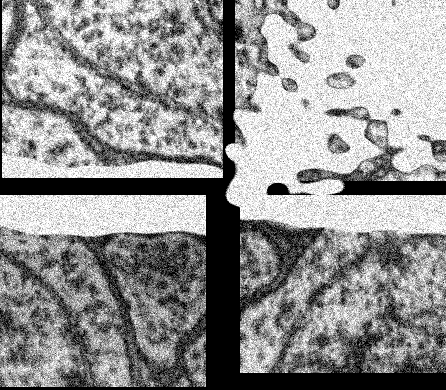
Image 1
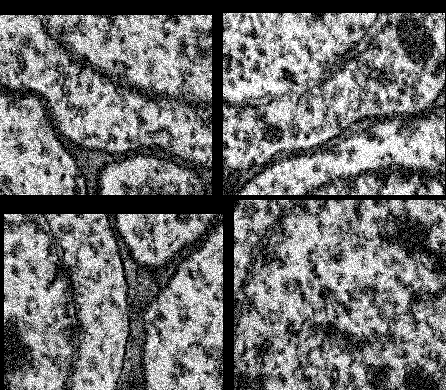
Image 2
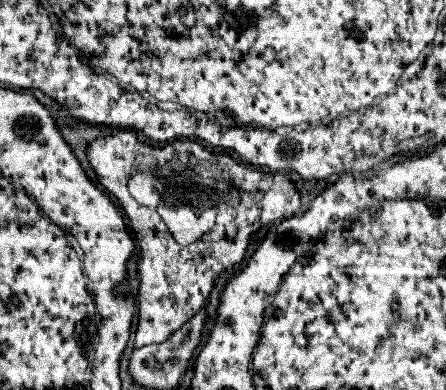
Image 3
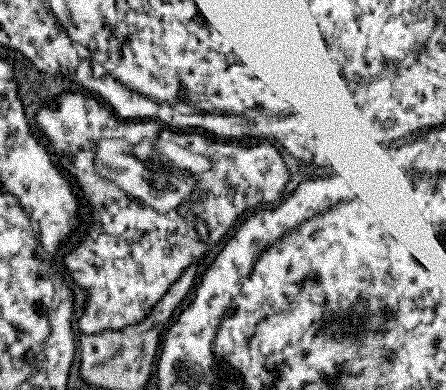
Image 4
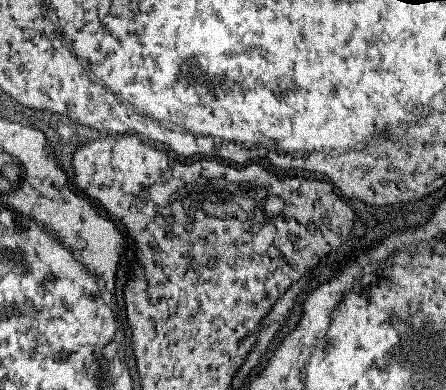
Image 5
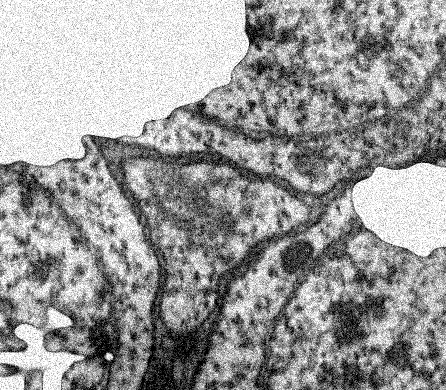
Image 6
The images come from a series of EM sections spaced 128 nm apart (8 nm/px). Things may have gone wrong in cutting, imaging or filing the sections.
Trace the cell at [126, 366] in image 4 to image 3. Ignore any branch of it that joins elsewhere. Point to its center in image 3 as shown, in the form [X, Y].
[160, 367]

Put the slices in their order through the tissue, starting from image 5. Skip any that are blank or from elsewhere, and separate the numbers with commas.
5, 4, 3, 6, 1, 2

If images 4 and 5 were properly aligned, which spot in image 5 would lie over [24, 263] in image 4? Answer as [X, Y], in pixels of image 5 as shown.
[97, 324]

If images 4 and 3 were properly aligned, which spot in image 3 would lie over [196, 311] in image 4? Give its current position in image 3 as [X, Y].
[236, 330]

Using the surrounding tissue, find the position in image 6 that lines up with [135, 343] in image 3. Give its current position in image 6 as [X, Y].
[149, 348]

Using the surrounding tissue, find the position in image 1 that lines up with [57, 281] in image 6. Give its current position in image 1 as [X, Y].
[27, 328]

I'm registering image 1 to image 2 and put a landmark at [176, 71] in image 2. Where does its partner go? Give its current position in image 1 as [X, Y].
[218, 92]

